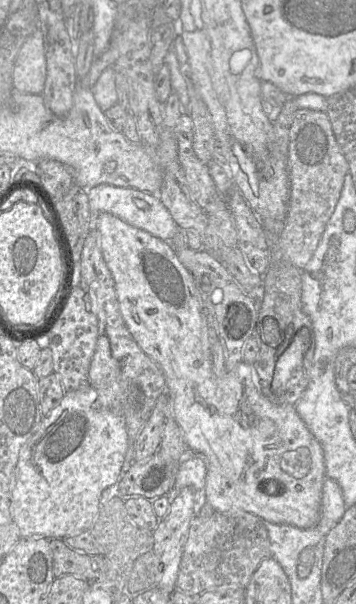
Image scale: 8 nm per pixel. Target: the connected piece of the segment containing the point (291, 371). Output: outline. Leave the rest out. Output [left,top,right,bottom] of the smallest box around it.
[271,327,309,394]

